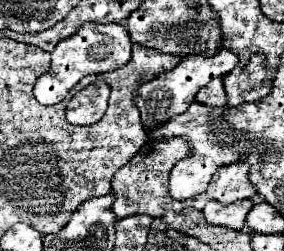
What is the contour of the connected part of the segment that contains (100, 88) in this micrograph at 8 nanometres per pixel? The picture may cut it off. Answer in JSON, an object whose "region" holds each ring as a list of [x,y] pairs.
{"region":[[[96,78],[94,84],[80,90],[68,102],[66,120],[70,124],[78,124],[78,126],[88,126],[88,124],[98,122],[102,118],[102,114],[106,112],[108,96],[110,96],[110,86],[102,78]]]}

